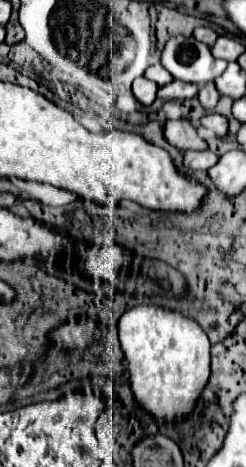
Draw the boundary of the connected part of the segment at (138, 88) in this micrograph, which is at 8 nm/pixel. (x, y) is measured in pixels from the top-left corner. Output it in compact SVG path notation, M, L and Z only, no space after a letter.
M137 77L133 81L133 95L143 103L143 105L151 105L155 101L157 95L157 85L153 81L147 81L147 77Z

